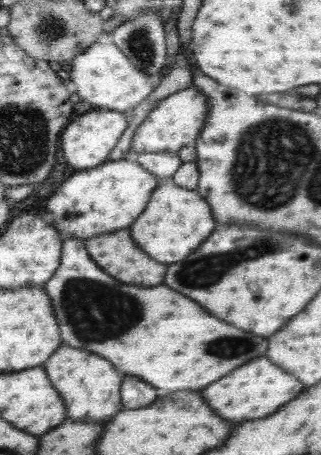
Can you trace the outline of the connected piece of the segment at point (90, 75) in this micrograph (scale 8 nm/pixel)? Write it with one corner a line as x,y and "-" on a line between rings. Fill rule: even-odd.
107,37
98,40
87,51
73,59
69,71
69,83
81,100
90,103
93,109
121,112
133,110
156,89
151,77
135,68
127,55

